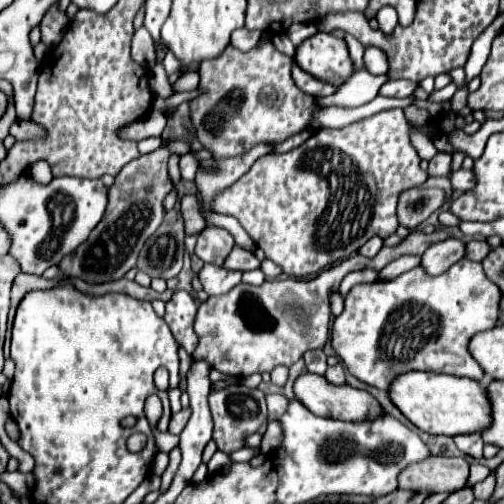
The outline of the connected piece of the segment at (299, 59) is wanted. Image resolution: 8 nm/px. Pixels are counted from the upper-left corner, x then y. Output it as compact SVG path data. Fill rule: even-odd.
M316 33L304 39L296 47L294 61L302 71L338 87L354 73L346 41L330 33Z

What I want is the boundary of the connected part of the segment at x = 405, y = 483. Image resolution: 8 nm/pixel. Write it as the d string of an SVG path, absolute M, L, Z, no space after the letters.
M430 455L424 461L412 463L406 469L402 469L400 475L398 475L398 487L400 489L410 489L410 491L428 489L428 493L444 493L444 491L462 489L466 485L466 479L468 479L468 461L464 457Z

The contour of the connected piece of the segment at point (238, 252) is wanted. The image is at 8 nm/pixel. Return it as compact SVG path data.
M234 247L232 253L228 255L228 261L224 263L226 269L234 269L234 271L252 271L252 269L260 269L260 261L254 257L254 253L244 251L240 247Z

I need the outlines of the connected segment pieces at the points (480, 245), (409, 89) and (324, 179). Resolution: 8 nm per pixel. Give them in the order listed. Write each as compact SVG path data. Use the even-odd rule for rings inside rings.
M470 241L466 245L466 257L472 261L482 261L490 251L492 247L488 245L488 241Z
M388 81L382 89L380 95L384 97L410 97L416 91L416 83L412 81Z
M388 109L388 111L376 113L376 115L368 117L368 119L356 121L356 123L344 127L344 129L328 129L328 127L324 127L324 129L316 131L306 143L302 143L296 149L290 149L286 153L268 153L268 155L256 159L248 173L244 173L234 185L230 185L228 189L222 189L218 195L212 197L212 211L238 219L240 225L246 229L246 233L254 239L254 243L258 245L258 249L262 249L270 261L274 261L280 267L284 267L286 275L292 275L292 277L312 277L312 275L320 273L322 269L326 269L328 265L334 265L338 261L350 257L352 253L356 253L370 237L378 235L378 237L386 239L386 237L390 237L390 235L396 233L396 229L398 229L396 203L398 203L400 193L406 191L406 189L418 187L418 185L422 185L428 179L428 175L420 169L420 157L418 157L416 149L410 143L410 133L408 133L410 127L412 125L406 121L402 109Z

